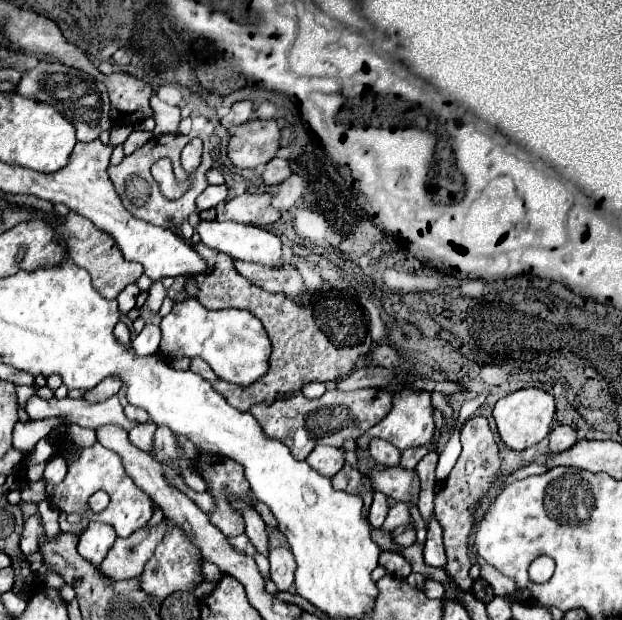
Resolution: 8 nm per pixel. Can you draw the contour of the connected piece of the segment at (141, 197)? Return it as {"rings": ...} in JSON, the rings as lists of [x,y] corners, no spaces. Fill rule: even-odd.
{"rings":[[[192,131],[190,135],[178,135],[178,133],[176,133],[176,135],[152,137],[144,147],[136,149],[132,155],[126,155],[126,157],[122,159],[122,163],[108,167],[110,181],[114,183],[116,193],[120,195],[122,203],[126,205],[126,209],[130,209],[136,217],[142,217],[144,221],[150,221],[152,225],[162,225],[162,227],[168,227],[168,229],[170,229],[170,221],[174,221],[176,227],[180,227],[180,221],[186,219],[190,213],[196,211],[196,205],[194,205],[194,203],[196,203],[196,197],[208,187],[204,175],[206,175],[206,171],[212,167],[212,157],[210,157],[210,139],[204,139],[204,153],[202,153],[202,163],[200,163],[200,167],[196,169],[194,175],[188,175],[188,173],[184,171],[184,167],[182,167],[182,163],[180,163],[180,153],[182,153],[184,145],[186,145],[190,139],[194,139],[194,137],[202,137],[202,135],[196,133],[196,131]],[[160,157],[172,159],[174,173],[176,173],[176,179],[178,179],[178,181],[186,181],[186,179],[192,181],[190,187],[188,187],[188,191],[186,191],[180,199],[176,199],[176,201],[166,199],[166,197],[160,193],[158,183],[156,183],[156,181],[152,179],[152,175],[150,175],[152,163],[156,163]]]}

